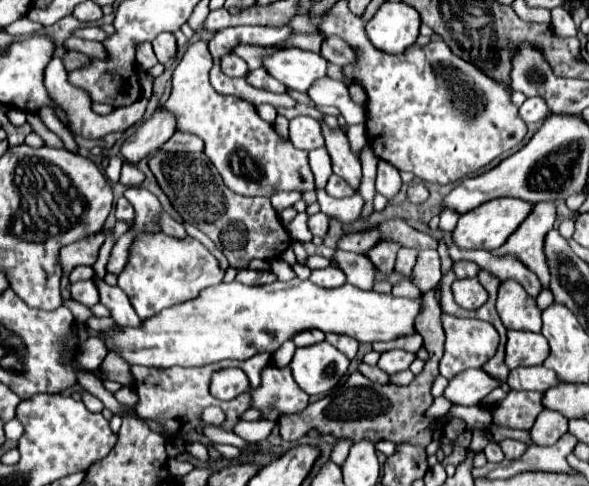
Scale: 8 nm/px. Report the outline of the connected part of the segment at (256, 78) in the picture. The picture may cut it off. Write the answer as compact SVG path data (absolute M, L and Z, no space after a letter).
M259 67L255 71L249 71L247 83L253 85L253 87L259 87L259 89L273 91L273 93L287 93L287 87L281 85L281 81L275 81L263 67Z

